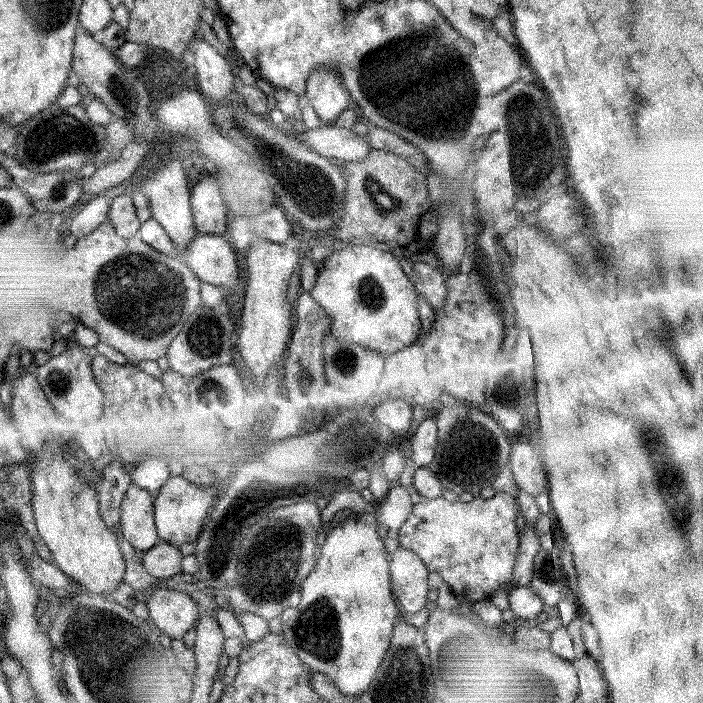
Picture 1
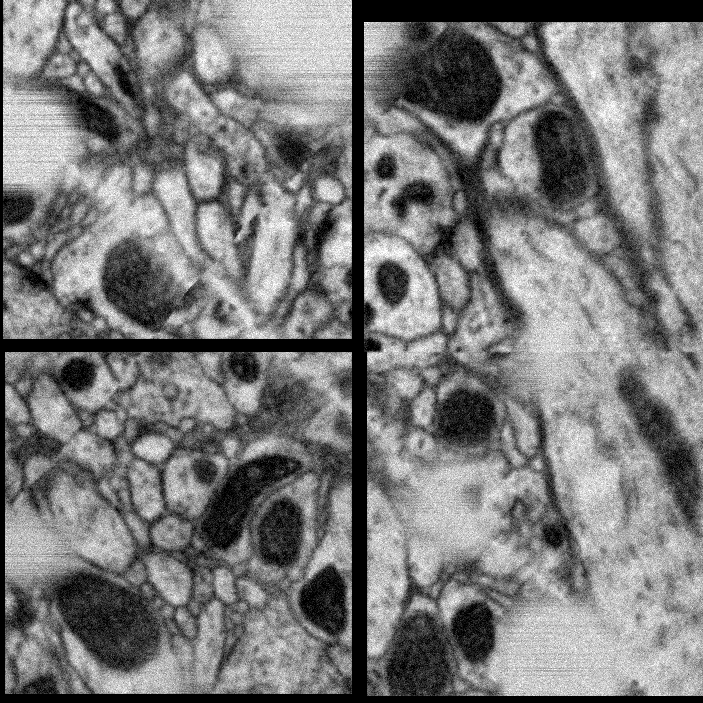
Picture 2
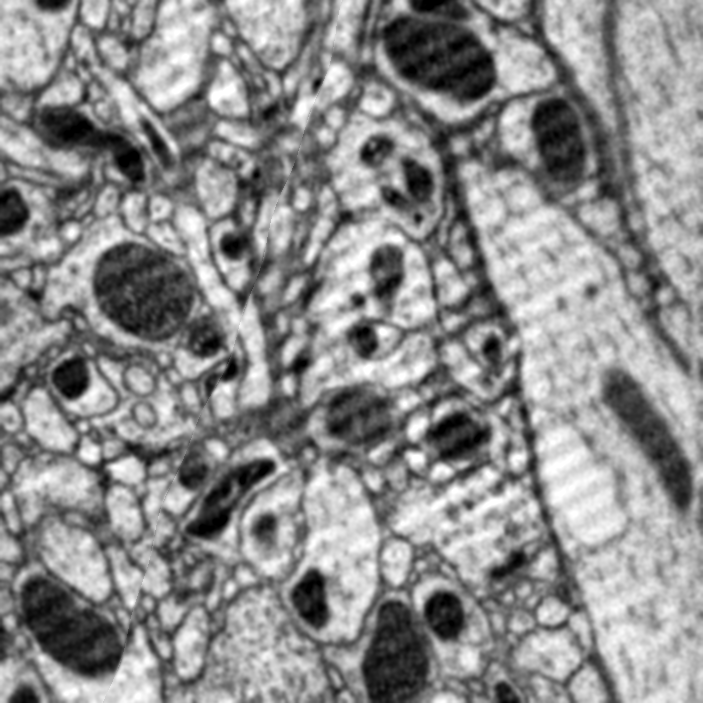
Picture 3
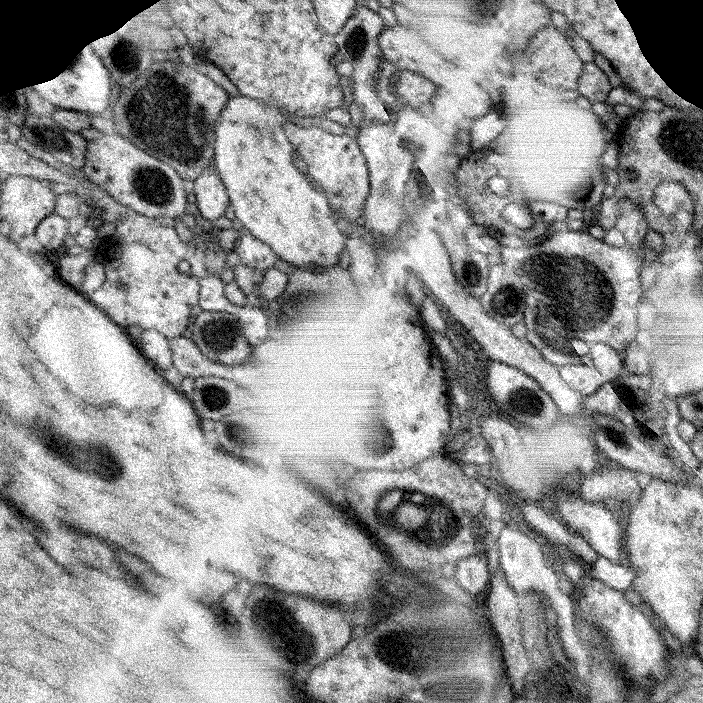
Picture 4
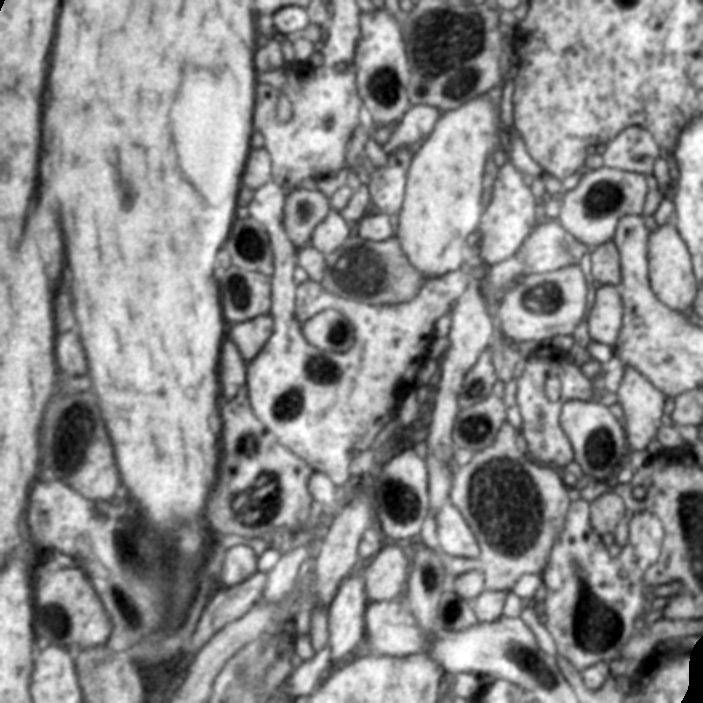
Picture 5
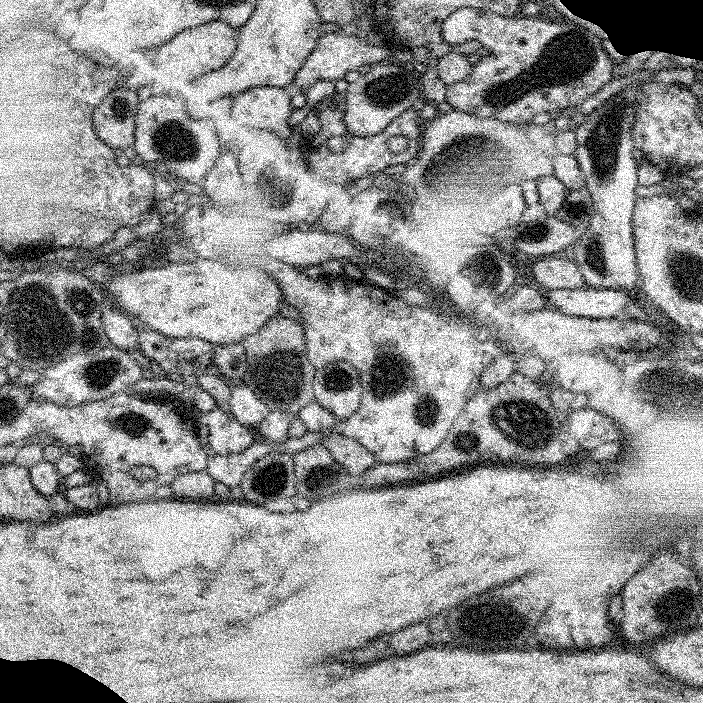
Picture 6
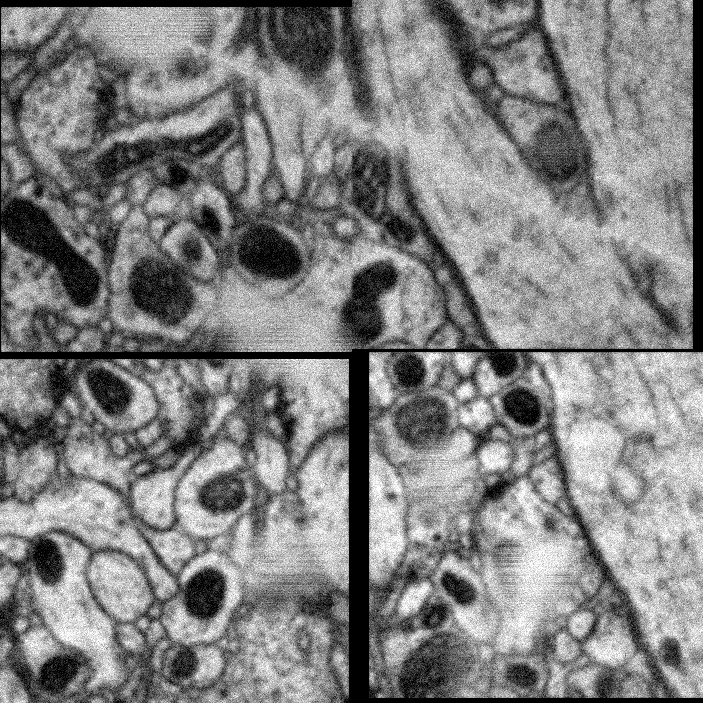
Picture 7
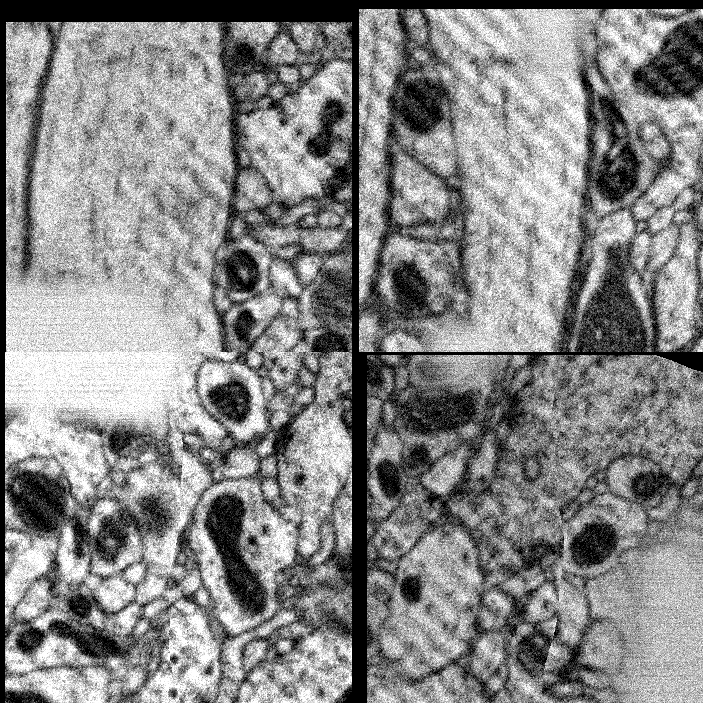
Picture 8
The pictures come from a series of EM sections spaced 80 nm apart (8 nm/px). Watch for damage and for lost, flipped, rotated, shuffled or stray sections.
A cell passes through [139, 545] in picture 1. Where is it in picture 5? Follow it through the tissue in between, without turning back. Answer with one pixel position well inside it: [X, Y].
[604, 321]

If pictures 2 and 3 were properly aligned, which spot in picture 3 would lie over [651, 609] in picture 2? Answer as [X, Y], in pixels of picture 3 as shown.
[642, 623]

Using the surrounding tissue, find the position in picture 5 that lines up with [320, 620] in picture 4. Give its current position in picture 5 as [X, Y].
[108, 465]

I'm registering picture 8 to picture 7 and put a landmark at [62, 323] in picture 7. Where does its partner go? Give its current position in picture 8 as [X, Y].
[260, 494]

